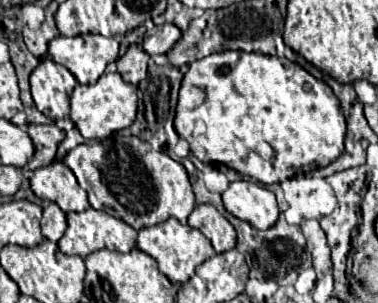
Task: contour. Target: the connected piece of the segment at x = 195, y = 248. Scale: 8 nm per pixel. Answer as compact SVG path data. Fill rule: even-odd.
M168 219L160 225L152 225L152 227L144 227L138 231L138 239L136 239L136 247L144 253L148 253L156 263L158 263L158 269L162 275L166 275L172 283L186 283L196 267L200 263L204 263L206 259L214 257L214 249L212 249L212 243L198 231L198 229L192 229L190 225L182 225L180 221L176 219Z

